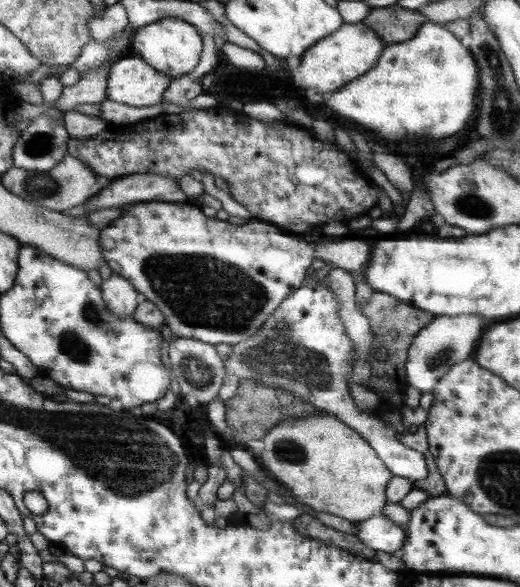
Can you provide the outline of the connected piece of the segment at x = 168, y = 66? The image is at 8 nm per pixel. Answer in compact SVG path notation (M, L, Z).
M168 16L135 31L131 35L129 48L141 56L146 64L153 65L158 72L176 79L196 68L200 62L200 52L203 51L203 42L199 31L189 21Z

